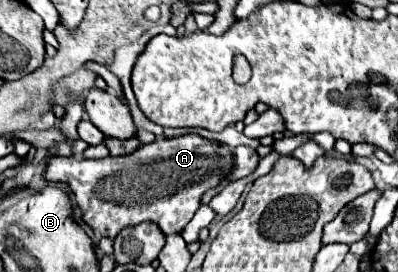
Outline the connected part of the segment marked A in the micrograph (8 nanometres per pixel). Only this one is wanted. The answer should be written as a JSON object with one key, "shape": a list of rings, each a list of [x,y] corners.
{"shape":[[[184,134],[178,138],[156,138],[132,154],[116,158],[86,160],[58,156],[50,160],[44,176],[70,184],[84,222],[102,236],[114,238],[122,228],[140,222],[156,222],[160,230],[170,236],[184,230],[202,206],[202,196],[218,188],[232,168],[234,154],[228,146],[202,138],[200,134]]]}

